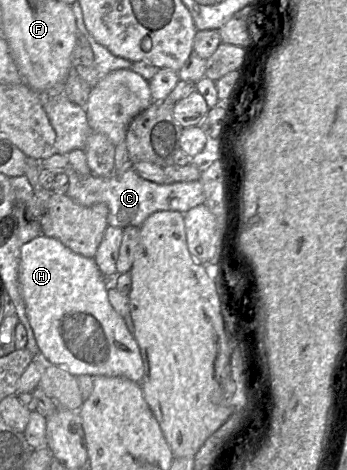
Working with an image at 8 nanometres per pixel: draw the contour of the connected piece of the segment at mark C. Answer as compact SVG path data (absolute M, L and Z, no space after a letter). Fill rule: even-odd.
M129 158L129 167L123 173L100 177L93 173L87 176L79 175L71 166L68 166L69 186L66 195L79 205L89 207L97 203L105 203L109 213L108 225L124 229L127 226L140 227L142 223L157 211L179 211L186 213L188 210L204 204L205 194L200 180L188 182L171 182L157 184L143 179L132 169Z

